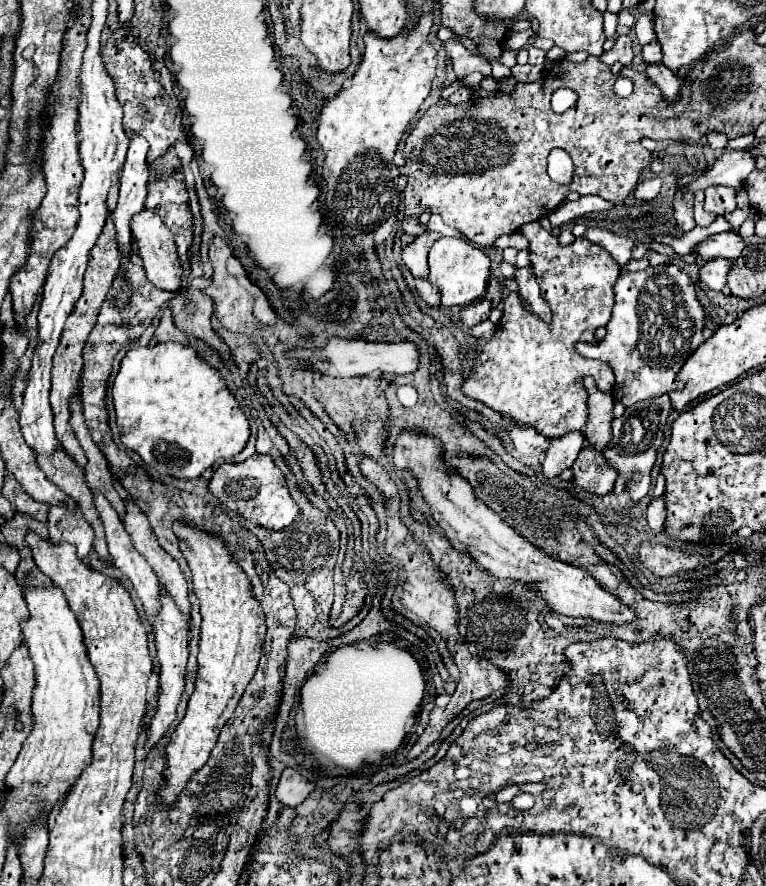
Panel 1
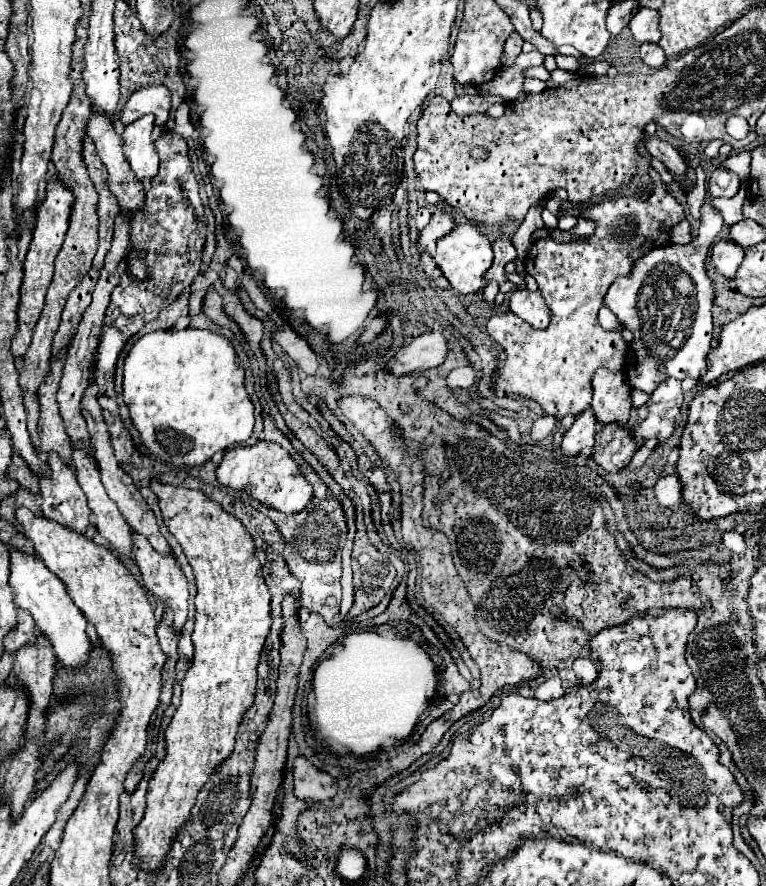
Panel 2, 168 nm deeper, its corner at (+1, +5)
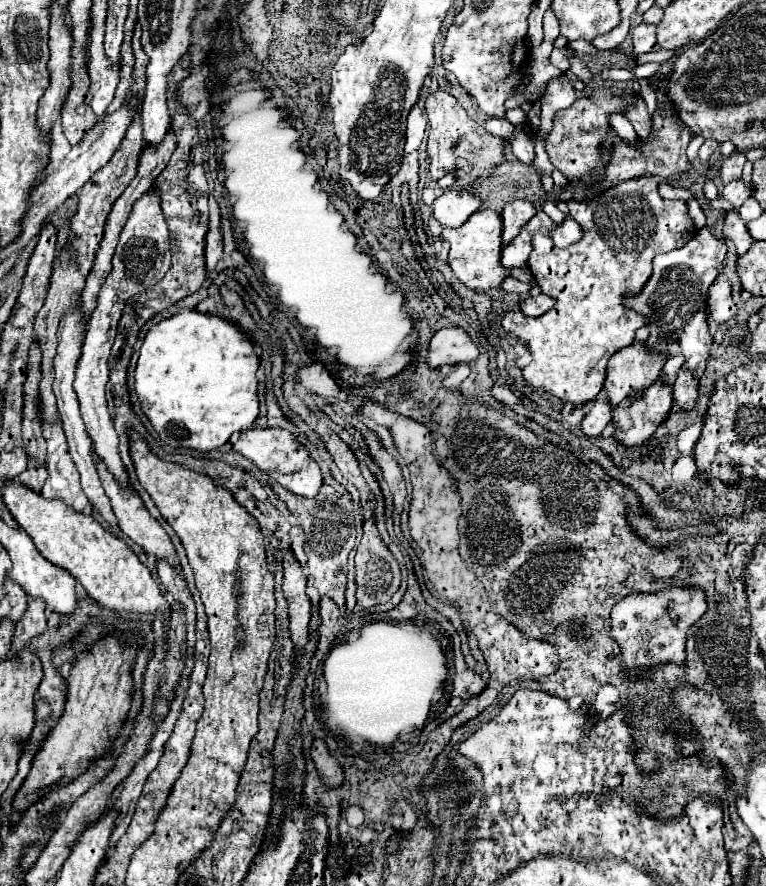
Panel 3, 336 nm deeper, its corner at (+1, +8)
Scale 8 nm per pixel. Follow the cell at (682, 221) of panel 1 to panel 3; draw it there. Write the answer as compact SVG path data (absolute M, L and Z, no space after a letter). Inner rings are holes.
M636 102L636 106L626 114L626 118L630 120L630 124L634 126L636 134L638 134L642 140L648 140L648 138L650 138L652 118L650 118L650 114L648 114L644 102Z

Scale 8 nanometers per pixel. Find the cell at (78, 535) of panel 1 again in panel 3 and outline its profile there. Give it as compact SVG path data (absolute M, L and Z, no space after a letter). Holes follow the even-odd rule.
M44 424L42 428L44 428L44 438L48 442L48 454L46 454L48 478L40 494L46 500L62 500L72 510L82 512L88 504L88 498L80 488L78 470L68 454L68 444L66 444L62 426Z

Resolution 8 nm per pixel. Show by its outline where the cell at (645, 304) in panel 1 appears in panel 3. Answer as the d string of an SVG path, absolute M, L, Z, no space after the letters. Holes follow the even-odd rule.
M702 228L686 246L676 248L654 258L654 270L644 288L636 294L622 296L622 304L648 318L650 336L646 348L654 354L684 356L682 368L692 372L692 378L700 378L712 346L712 334L708 326L708 292L718 274L722 272L722 260L726 256L726 244Z

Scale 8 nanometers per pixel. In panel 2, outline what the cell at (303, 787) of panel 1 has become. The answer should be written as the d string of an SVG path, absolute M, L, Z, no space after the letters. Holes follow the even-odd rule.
M302 755L294 761L294 795L304 801L326 801L338 791L338 783L328 773L316 769Z

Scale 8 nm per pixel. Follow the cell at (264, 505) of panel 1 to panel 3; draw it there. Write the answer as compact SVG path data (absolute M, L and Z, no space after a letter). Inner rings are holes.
M250 428L246 432L240 432L238 440L234 442L234 452L252 460L258 470L276 478L280 482L280 486L284 486L288 492L292 492L296 496L314 498L322 486L322 474L320 474L318 464L310 458L308 450L288 430L282 430L282 428L254 430L254 428Z

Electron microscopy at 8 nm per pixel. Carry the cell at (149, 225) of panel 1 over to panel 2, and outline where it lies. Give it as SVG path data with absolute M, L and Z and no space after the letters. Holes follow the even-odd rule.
M92 113L86 125L86 135L94 141L96 151L108 169L108 185L118 197L118 205L128 211L142 209L144 187L134 177L134 171L122 153L122 135L114 129L114 123L106 121L102 113Z

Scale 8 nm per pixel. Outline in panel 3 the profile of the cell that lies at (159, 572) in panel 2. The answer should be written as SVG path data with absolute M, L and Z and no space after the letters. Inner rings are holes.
M96 460L96 466L98 466L98 474L100 474L100 480L102 480L102 486L104 486L108 498L110 498L112 510L114 510L114 514L116 514L116 518L118 518L120 530L122 530L134 544L138 544L146 554L152 554L156 560L164 560L164 562L168 562L172 568L178 570L180 564L178 564L178 558L176 558L174 544L172 544L170 536L166 534L166 530L158 524L158 520L150 516L150 512L146 510L142 498L140 498L134 490L122 490L122 486L118 486L118 484L114 482L114 478L110 478L110 476L106 474L106 466L102 466L100 460Z

